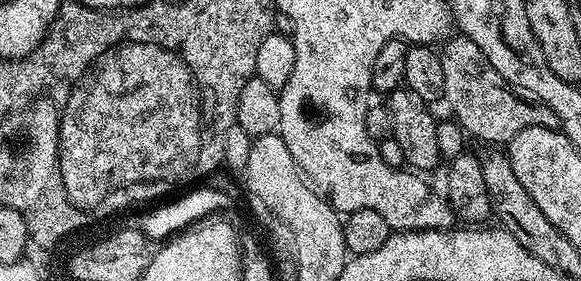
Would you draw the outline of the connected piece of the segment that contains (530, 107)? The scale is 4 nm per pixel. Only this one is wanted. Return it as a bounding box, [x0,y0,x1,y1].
[441,35,559,147]

